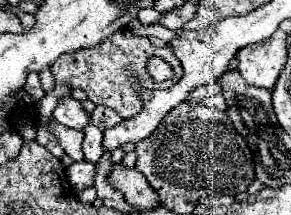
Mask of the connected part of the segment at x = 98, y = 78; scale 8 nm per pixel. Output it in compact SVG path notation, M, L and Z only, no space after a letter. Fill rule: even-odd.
M118 29L114 35L110 35L108 39L100 41L100 45L94 45L92 49L80 49L76 53L66 53L64 57L58 57L56 63L52 65L52 71L54 71L56 83L64 81L64 83L70 83L70 87L78 87L78 89L86 91L88 99L94 105L110 107L122 119L134 117L136 113L140 113L140 107L142 107L140 99L136 99L132 89L130 89L132 81L138 81L138 83L142 83L148 89L168 89L176 81L180 81L180 77L182 77L180 61L174 57L170 45L154 47L150 43L150 39L138 37L130 29ZM150 57L160 57L166 63L174 65L174 79L168 79L168 81L162 81L162 83L154 81L148 75L148 71L146 71L146 63L148 63Z

